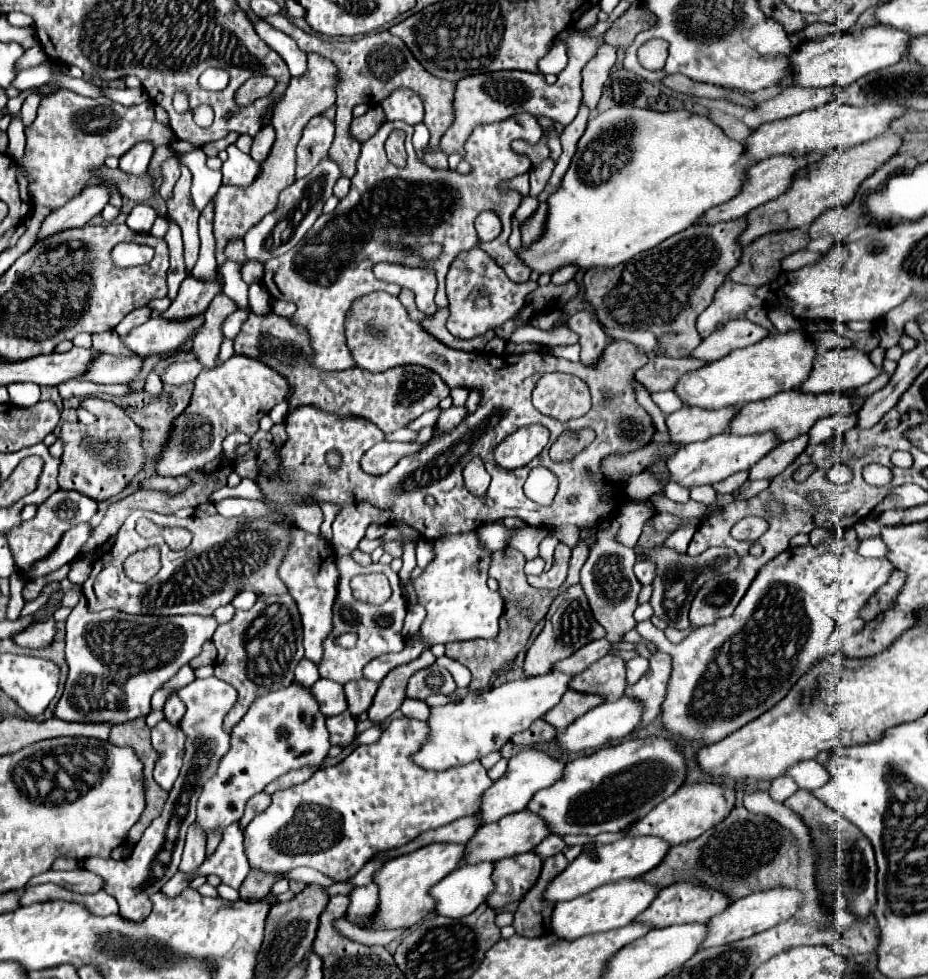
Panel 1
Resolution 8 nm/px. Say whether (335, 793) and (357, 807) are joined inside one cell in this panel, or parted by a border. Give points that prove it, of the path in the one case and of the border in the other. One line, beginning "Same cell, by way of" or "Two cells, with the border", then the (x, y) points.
Same cell, by way of (333, 794)

